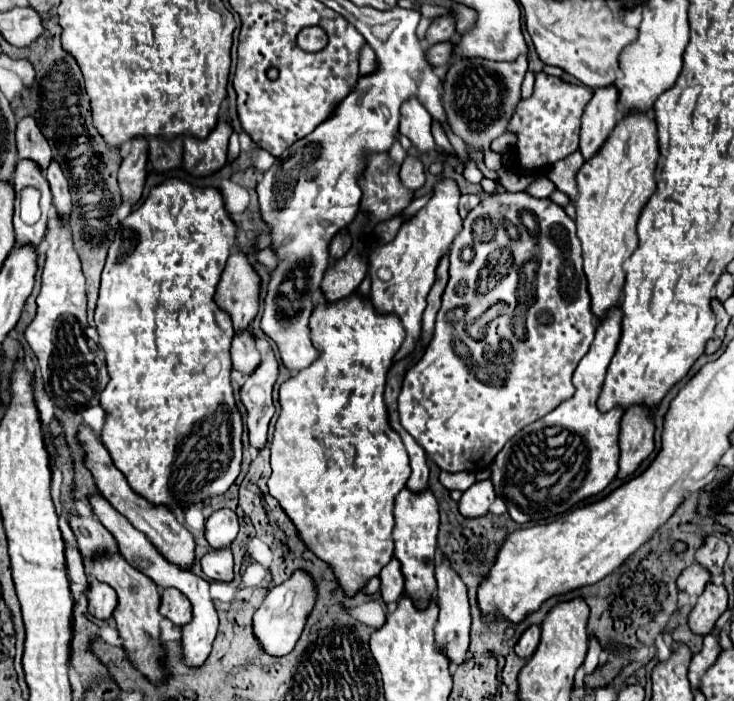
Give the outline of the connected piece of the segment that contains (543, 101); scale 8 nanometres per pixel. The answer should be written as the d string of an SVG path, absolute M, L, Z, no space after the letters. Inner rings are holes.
M536 73L534 93L528 99L520 99L516 115L512 115L508 123L508 133L516 135L514 143L514 151L518 153L516 167L534 173L546 173L556 161L566 159L570 153L574 153L578 149L580 119L592 95L594 91L590 87L572 85L558 77Z

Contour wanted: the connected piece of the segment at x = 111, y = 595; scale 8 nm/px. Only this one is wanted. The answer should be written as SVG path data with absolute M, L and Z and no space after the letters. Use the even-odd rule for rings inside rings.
M90 579L88 581L88 611L96 619L110 619L116 607L116 593L112 587Z

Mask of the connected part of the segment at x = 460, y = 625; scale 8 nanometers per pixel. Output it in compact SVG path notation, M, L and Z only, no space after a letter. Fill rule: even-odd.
M442 559L440 567L436 567L436 605L438 605L438 623L436 623L436 647L444 651L448 661L452 665L460 665L466 661L466 651L470 645L470 605L468 605L468 595L466 595L466 585L462 579L454 573L450 563Z

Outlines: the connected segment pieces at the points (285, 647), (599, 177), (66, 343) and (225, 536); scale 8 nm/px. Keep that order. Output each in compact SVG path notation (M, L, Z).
M296 571L290 579L286 579L282 585L274 587L264 603L258 607L258 611L254 613L254 637L256 641L260 643L260 649L266 653L266 655L272 655L272 657L282 657L282 655L288 655L302 629L304 629L304 623L308 619L308 613L312 611L314 607L314 595L316 595L316 589L314 589L314 581L308 573L304 571Z
M624 115L624 119L614 127L604 147L582 165L576 181L580 187L580 197L576 199L576 225L578 225L578 239L582 241L582 257L584 257L584 273L588 279L588 293L592 299L592 311L598 321L604 319L604 315L620 303L622 287L626 281L626 273L622 269L624 261L630 259L630 255L638 247L638 235L636 235L636 223L640 217L642 207L650 199L650 195L656 191L656 161L658 161L658 137L656 137L656 121L648 115Z
M52 161L52 165L46 169L46 179L48 179L48 183L50 183L50 191L52 191L52 203L54 203L54 207L56 207L56 215L60 217L50 217L50 221L48 221L48 233L46 233L46 241L50 243L48 245L48 251L46 251L46 265L44 265L44 273L42 273L42 289L40 289L40 293L38 293L38 299L36 299L36 303L38 303L38 313L36 313L36 317L34 317L34 321L28 325L28 329L26 329L26 333L24 333L24 337L26 337L26 341L30 343L30 347L32 347L32 351L36 353L36 357L38 357L38 363L40 363L40 369L42 369L42 379L44 379L44 385L46 385L46 393L50 395L50 399L54 399L54 403L56 403L56 407L60 407L62 411L84 411L84 409L88 409L88 407L94 407L94 405L98 405L98 399L100 399L100 393L104 391L104 387L106 387L106 383L108 383L108 375L106 375L106 367L104 367L104 361L98 361L98 357L96 357L96 353L98 351L94 351L94 347L90 349L88 347L88 337L84 335L84 329L88 327L88 323L86 323L86 291L84 291L84 275L82 275L82 269L80 269L80 259L78 259L78 255L76 255L76 251L74 251L74 247L72 247L72 235L70 235L70 231L62 225L62 223L66 223L68 219L70 219L70 215L72 215L72 199L70 199L70 191L68 191L68 181L66 181L66 177L64 177L64 173L62 173L62 169L60 169L60 165L56 163L56 161Z
M230 509L214 511L204 525L204 537L212 549L230 547L230 543L238 535L238 517Z

